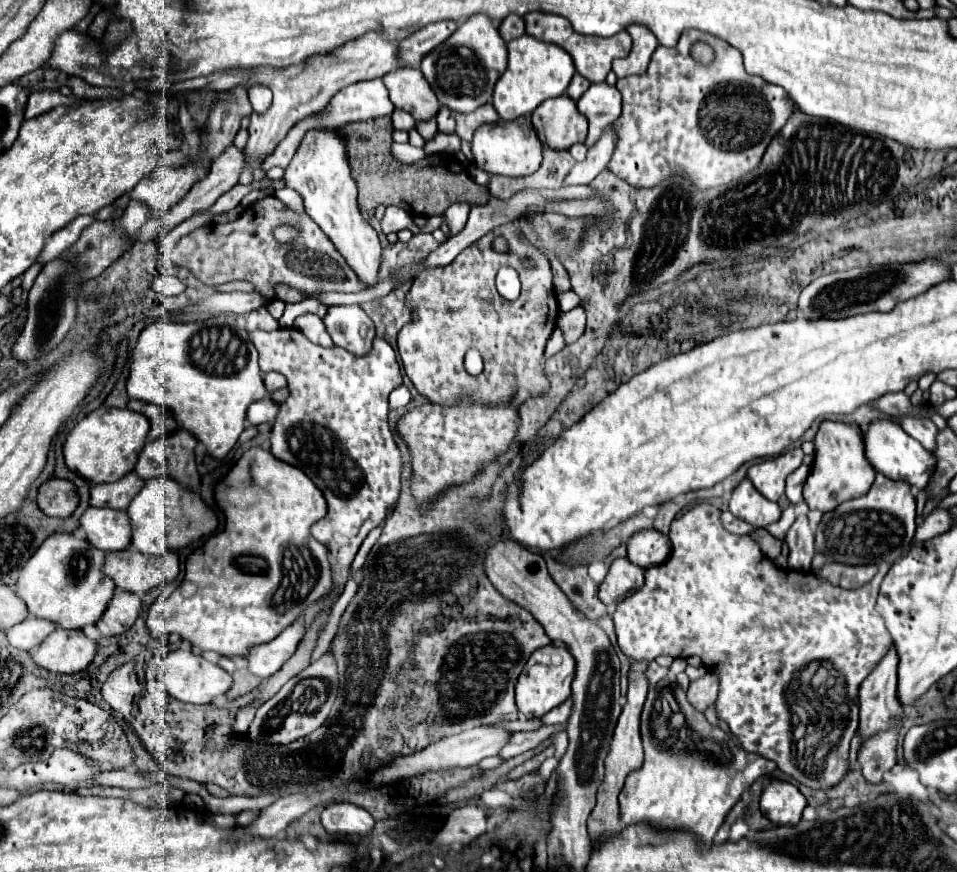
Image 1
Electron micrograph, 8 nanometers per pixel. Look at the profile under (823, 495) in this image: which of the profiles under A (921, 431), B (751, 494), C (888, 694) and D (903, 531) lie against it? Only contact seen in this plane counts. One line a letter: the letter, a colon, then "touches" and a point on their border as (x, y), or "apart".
A: apart
B: apart
C: apart
D: touches (854, 497)

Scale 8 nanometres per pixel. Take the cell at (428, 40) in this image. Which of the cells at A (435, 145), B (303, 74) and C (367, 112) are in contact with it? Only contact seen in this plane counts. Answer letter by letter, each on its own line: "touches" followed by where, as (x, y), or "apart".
A: apart
B: touches (398, 55)
C: apart

